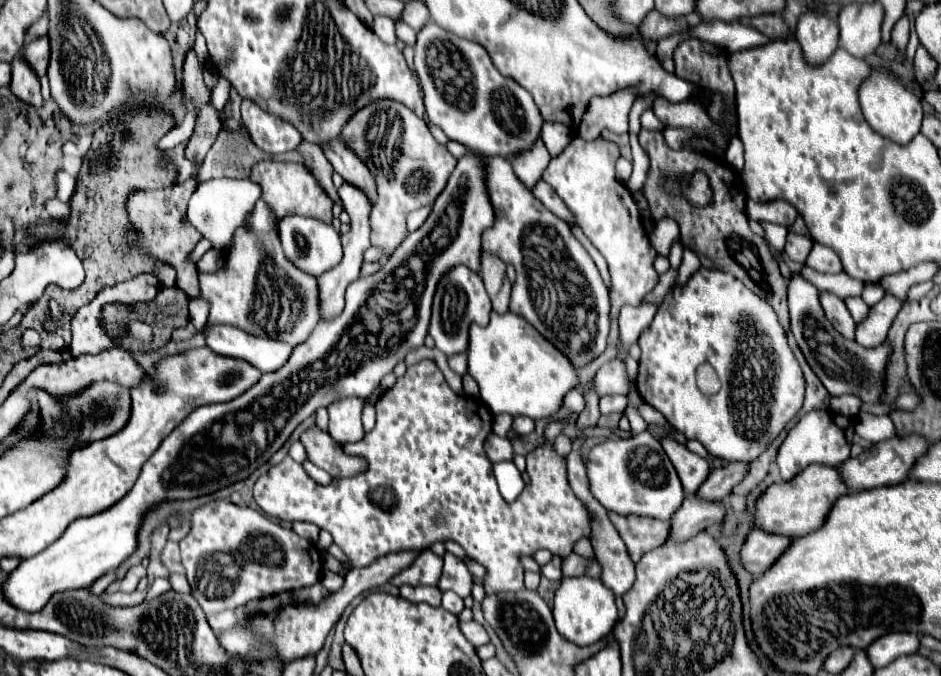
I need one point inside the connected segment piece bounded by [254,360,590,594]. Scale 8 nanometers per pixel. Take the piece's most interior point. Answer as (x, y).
(428, 481)

